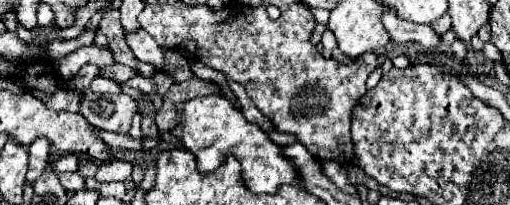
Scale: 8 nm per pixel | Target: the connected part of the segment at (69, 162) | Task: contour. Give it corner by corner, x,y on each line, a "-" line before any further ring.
71,154
61,156
61,160
53,164
53,172
55,172
55,174
57,174
57,172
59,172
59,174
71,172
71,170
77,170
77,168
79,168
79,160
77,160
77,156
71,156

